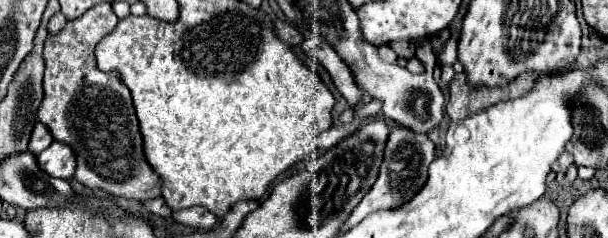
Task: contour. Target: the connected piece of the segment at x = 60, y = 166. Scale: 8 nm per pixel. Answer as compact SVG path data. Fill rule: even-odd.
M53 141L43 153L39 153L37 161L43 171L47 171L51 177L61 177L61 179L73 177L73 171L77 167L73 149L67 143L57 143L57 141Z

